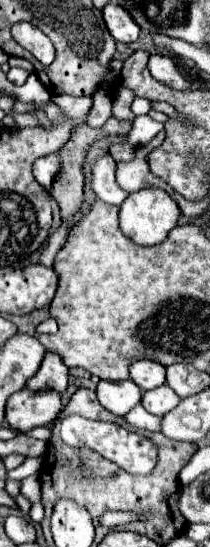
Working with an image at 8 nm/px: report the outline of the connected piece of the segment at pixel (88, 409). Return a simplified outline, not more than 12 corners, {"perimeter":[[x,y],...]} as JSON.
{"perimeter":[[88,388],[74,392],[58,414],[78,414],[96,420],[124,421],[108,412]]}

